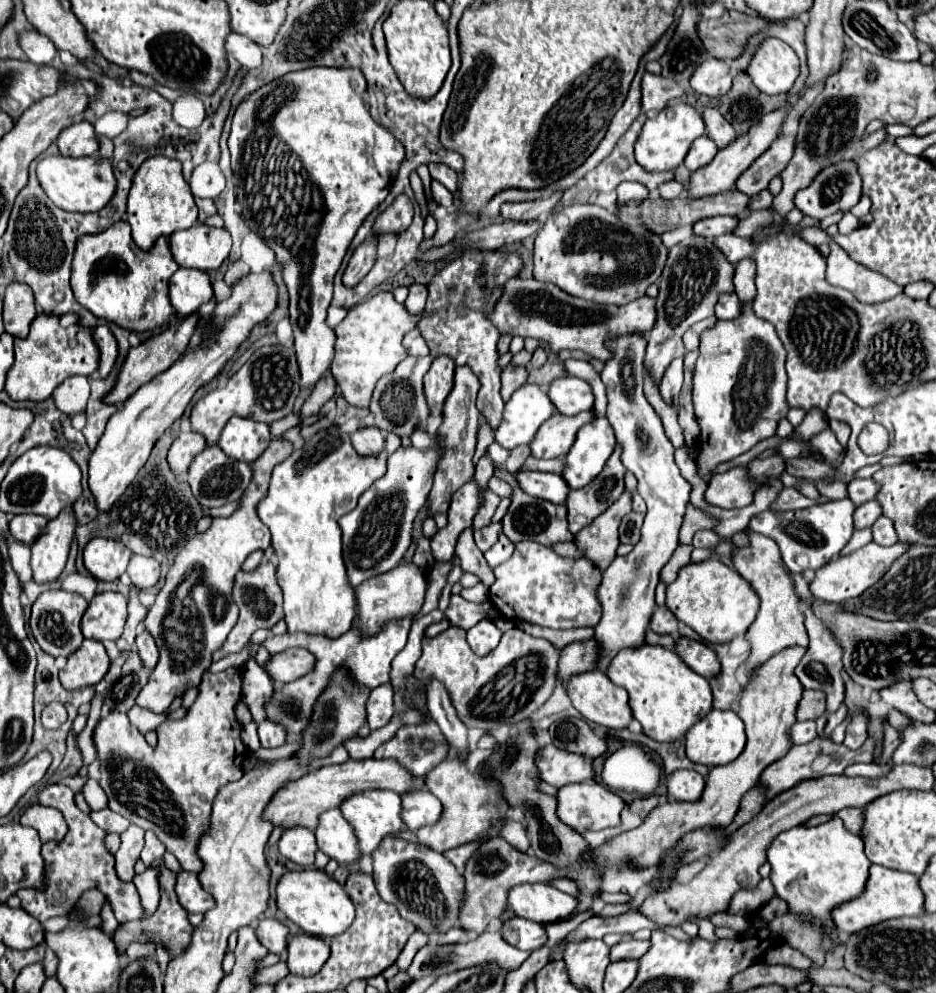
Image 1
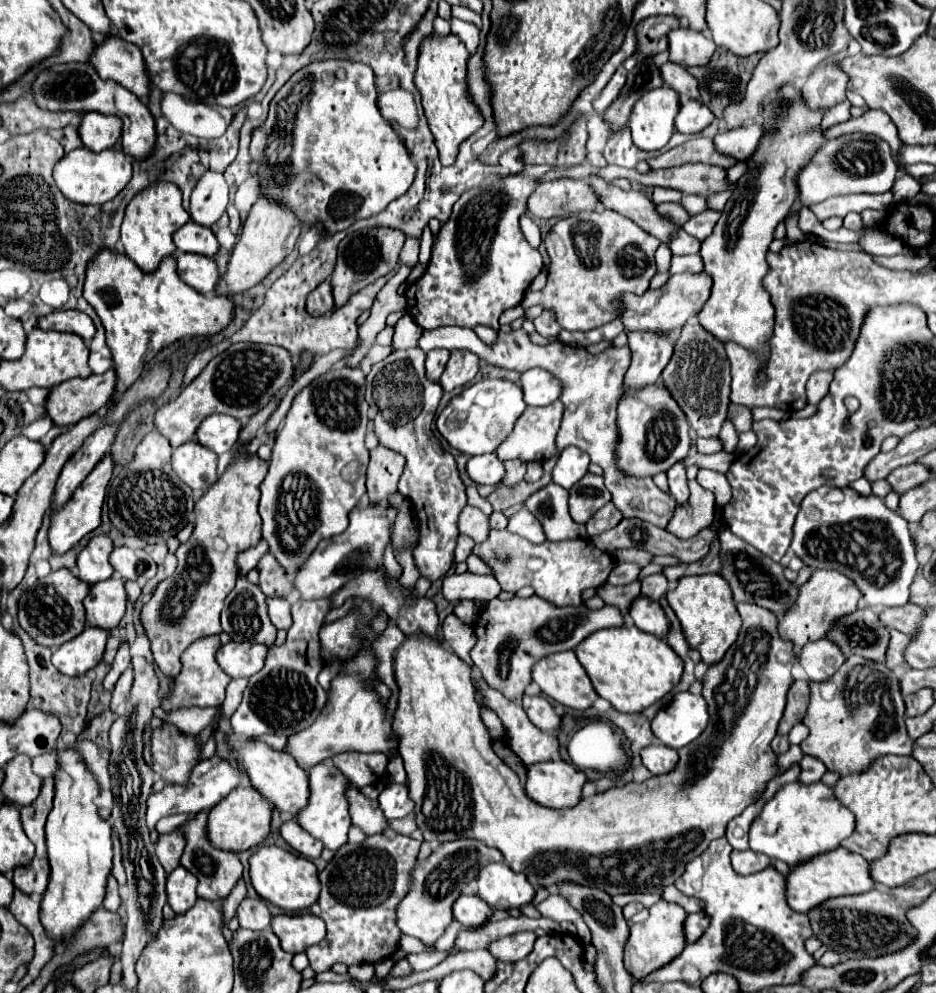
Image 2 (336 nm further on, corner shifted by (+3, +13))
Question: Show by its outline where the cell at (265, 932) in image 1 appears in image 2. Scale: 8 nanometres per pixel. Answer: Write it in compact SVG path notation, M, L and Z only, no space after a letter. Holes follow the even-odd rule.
M245 898L237 908L237 920L241 928L249 930L265 930L271 924L271 914L267 910L267 904L261 898Z

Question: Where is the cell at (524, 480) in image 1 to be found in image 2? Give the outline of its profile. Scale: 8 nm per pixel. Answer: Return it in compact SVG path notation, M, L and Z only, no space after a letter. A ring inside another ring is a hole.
M481 454L471 456L467 460L465 472L475 484L499 484L505 474L505 468L495 454Z

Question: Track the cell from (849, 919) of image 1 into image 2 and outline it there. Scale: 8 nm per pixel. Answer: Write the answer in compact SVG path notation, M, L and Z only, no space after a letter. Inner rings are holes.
M841 846L835 848L833 852L825 852L823 856L813 856L813 860L805 860L805 864L797 864L797 868L789 870L785 880L787 880L787 892L785 892L787 904L795 912L809 912L827 898L863 894L875 886L869 874L869 862Z

